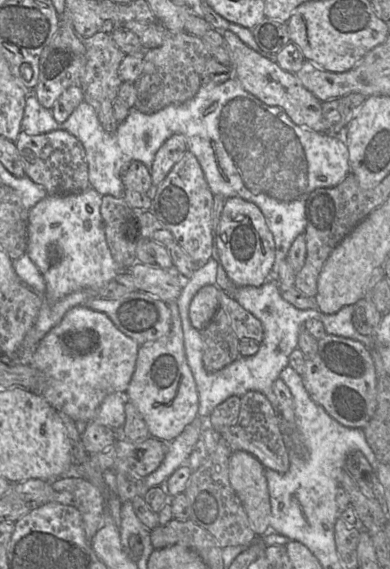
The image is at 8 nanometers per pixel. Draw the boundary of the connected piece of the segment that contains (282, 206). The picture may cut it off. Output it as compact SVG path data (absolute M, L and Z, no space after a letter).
M236 78L221 84L202 84L190 101L167 106L154 114L144 114L134 107L129 110L127 118L118 124L115 133L108 133L102 128L95 110L85 101L75 108L65 122L59 123L54 119L51 109L38 102L34 90L27 91L21 131L28 135L39 135L54 130L65 130L82 143L88 162L90 187L102 196L111 195L116 198L123 198L126 190L120 174L123 164L140 161L150 170L163 143L174 134L183 135L188 150L199 161L214 195L221 195L226 199L241 198L256 204L262 211L275 241L276 258L269 279L272 281L278 281L280 266L286 260L293 241L304 233L305 204L310 192L317 188L336 186L350 172L348 147L341 138L296 125L282 108L266 105L245 91Z

